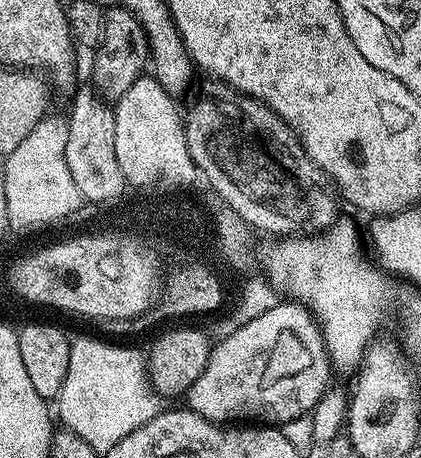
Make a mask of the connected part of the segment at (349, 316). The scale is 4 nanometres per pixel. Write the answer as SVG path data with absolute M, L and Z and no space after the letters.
M337 221L323 233L305 235L303 233L295 237L280 237L268 252L262 255L263 270L269 276L276 279L275 289L277 292L285 291L289 300L302 303L313 315L316 316L320 331L324 334L324 344L328 350L328 358L337 370L348 369L350 371L359 368L365 351L372 346L377 338L376 330L380 327L380 318L384 310L399 297L399 278L393 277L389 272L381 269L375 262L360 259L364 251L360 248L360 235L352 223Z

